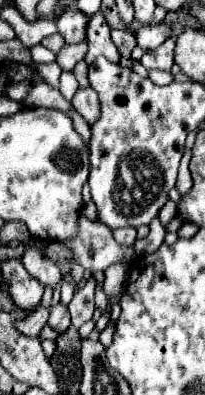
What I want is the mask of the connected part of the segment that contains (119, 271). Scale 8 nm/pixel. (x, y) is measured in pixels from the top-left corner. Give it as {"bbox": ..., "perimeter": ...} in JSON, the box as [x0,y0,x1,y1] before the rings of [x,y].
{"bbox":[103,263,128,311],"perimeter":[[[119,263],[112,264],[105,272],[105,280],[103,284],[103,291],[108,297],[106,311],[112,311],[112,299],[114,297],[121,297],[124,283],[126,281],[126,273],[128,268],[126,266],[119,266]]]}

